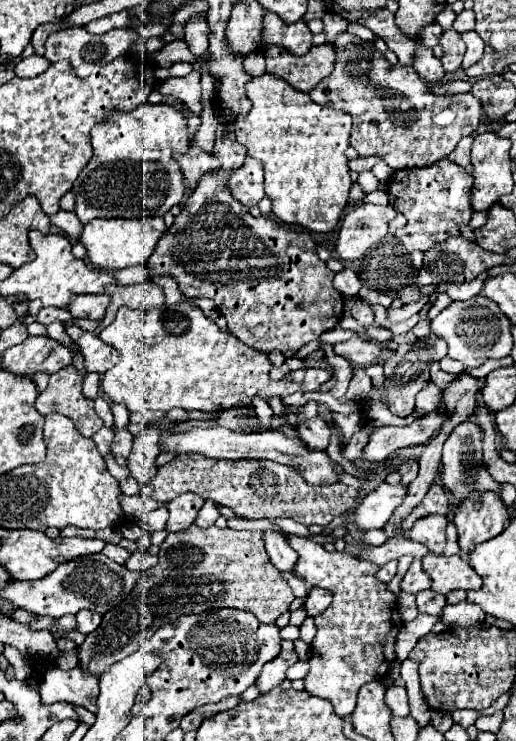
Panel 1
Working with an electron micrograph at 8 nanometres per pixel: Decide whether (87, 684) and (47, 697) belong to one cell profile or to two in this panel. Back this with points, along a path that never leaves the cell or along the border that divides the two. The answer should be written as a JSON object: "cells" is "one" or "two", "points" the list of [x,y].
{"cells":"one","points":[[80,693]]}

